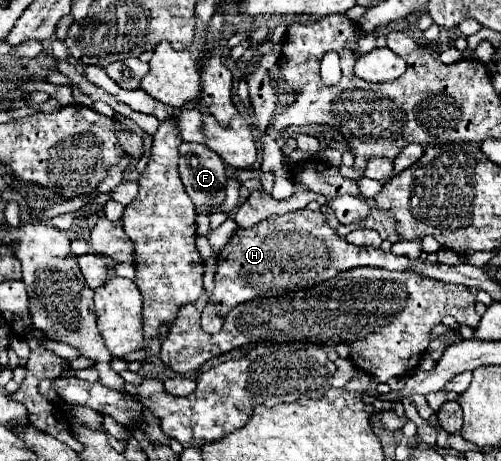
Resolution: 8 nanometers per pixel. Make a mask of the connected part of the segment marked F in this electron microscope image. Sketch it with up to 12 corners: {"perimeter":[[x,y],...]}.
{"perimeter":[[184,143],[180,177],[198,215],[226,199],[226,167],[200,143]]}

